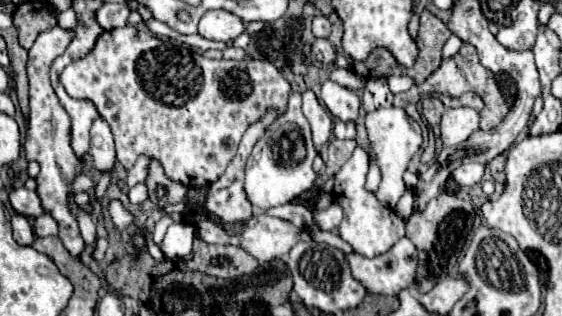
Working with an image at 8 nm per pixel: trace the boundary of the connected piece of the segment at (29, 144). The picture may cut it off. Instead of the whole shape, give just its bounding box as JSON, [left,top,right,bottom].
[24,29,92,259]

